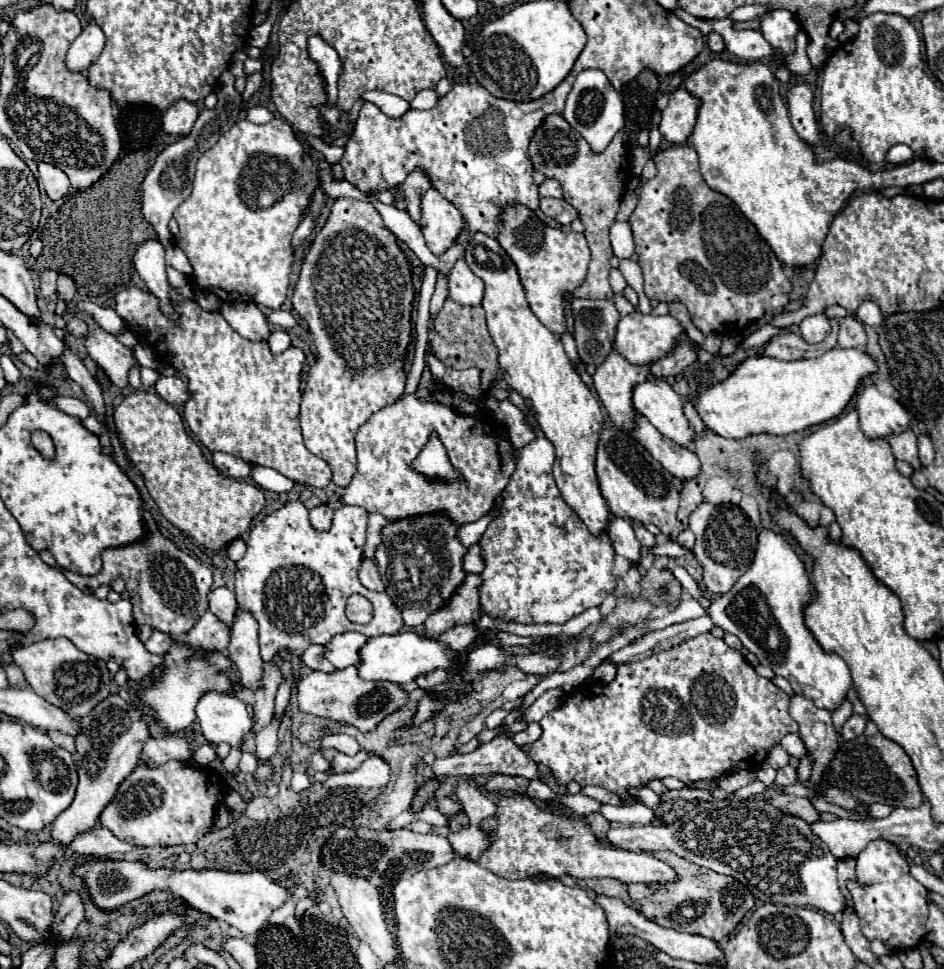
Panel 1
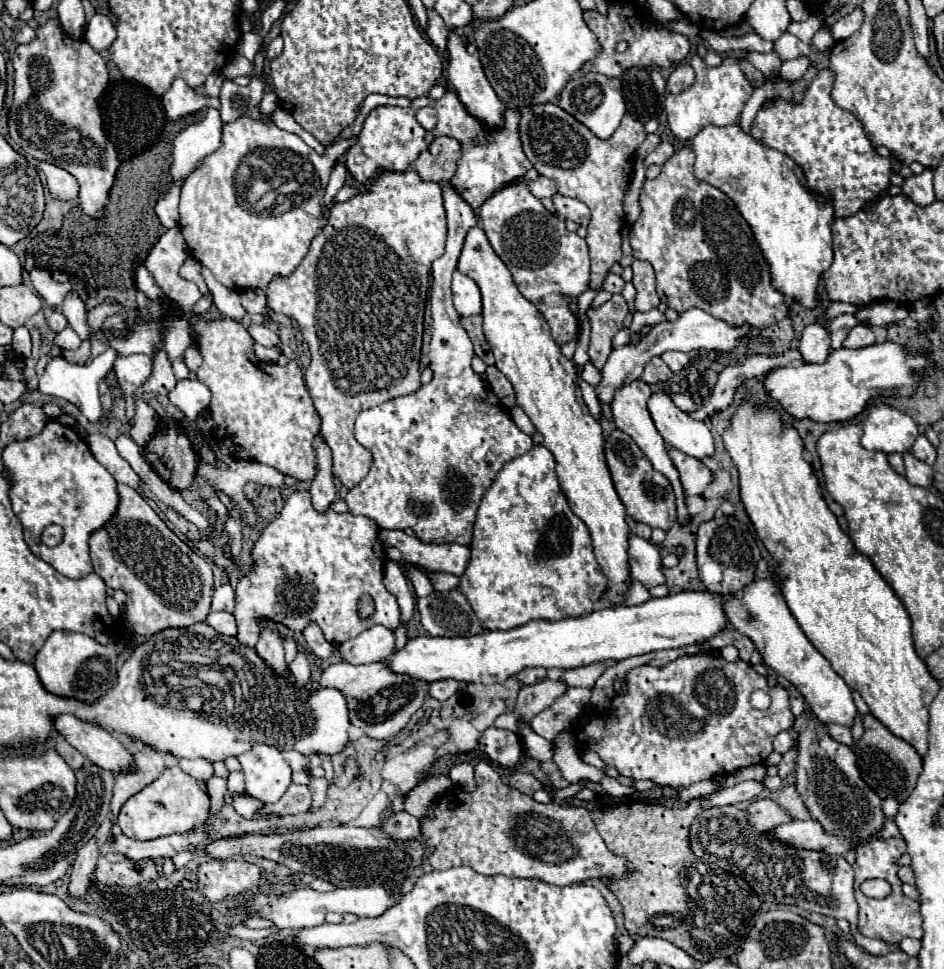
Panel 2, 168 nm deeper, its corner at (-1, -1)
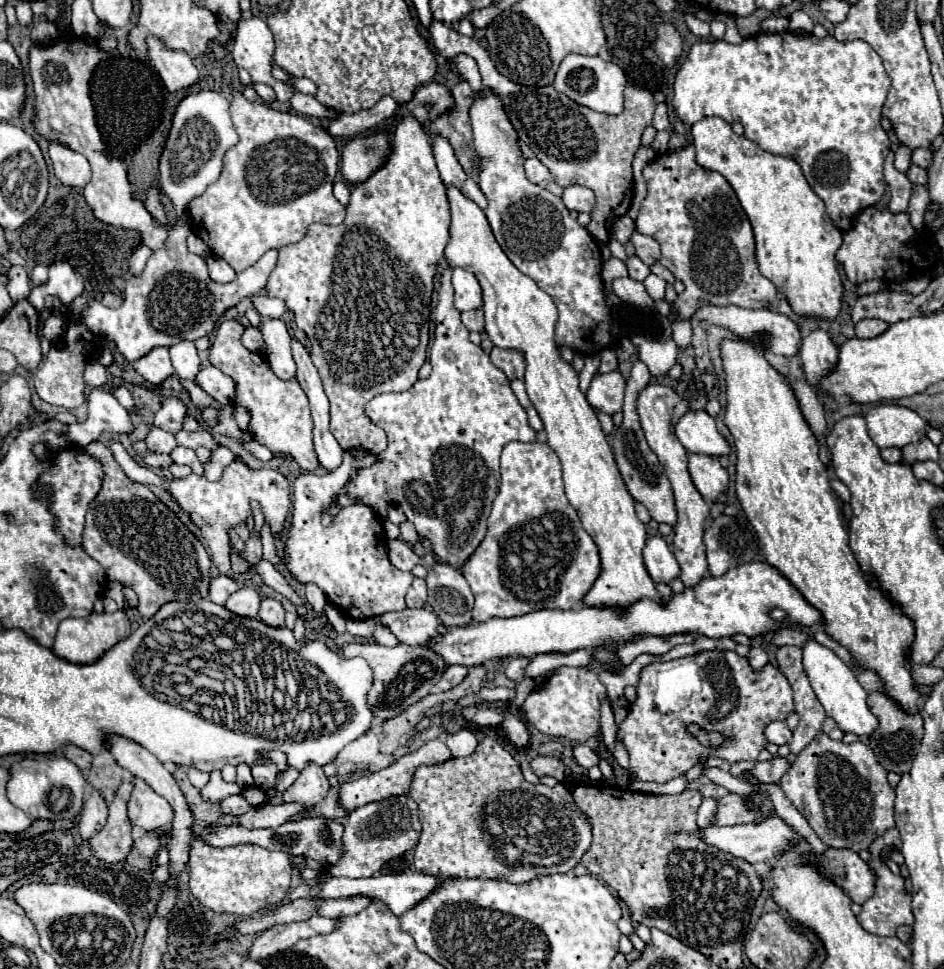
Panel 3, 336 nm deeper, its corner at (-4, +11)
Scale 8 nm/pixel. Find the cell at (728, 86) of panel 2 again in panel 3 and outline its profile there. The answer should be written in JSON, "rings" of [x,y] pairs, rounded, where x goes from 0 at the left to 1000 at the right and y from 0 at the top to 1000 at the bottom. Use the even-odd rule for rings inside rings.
{"rings":[[[800,35],[785,45],[738,43],[713,87],[713,111],[724,128],[736,128],[745,120],[762,120],[770,126],[785,124],[789,140],[808,155],[842,163],[868,204],[872,204],[878,225],[889,237],[899,237],[904,223],[933,206],[938,198],[935,169],[943,157],[942,140],[933,132],[933,109],[944,83],[931,56],[914,41],[887,43],[882,37],[865,41],[861,35]]]}

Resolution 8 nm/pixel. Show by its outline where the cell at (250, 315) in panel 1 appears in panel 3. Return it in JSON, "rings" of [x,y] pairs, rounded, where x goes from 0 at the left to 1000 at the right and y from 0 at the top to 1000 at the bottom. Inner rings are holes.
{"rings":[[[279,328],[276,343],[283,355],[283,372],[287,376],[287,382],[300,392],[313,390],[313,374],[308,369],[308,347],[302,332]]]}

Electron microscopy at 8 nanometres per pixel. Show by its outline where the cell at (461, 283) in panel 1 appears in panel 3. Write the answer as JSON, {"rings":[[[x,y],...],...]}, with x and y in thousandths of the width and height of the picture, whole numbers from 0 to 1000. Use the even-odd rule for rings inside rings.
{"rings":[[[480,277],[480,297],[482,297],[484,320],[495,322],[512,314],[512,301],[501,281],[493,277]]]}

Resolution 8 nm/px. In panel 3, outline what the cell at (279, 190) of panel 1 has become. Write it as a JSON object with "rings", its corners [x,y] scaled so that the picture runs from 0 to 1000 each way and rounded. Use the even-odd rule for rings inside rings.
{"rings":[[[249,95],[245,103],[245,124],[253,138],[253,147],[238,157],[232,186],[221,190],[213,202],[202,206],[200,223],[204,239],[219,250],[224,260],[236,266],[249,281],[257,281],[283,258],[296,258],[298,254],[321,248],[325,235],[334,229],[361,231],[365,225],[365,213],[359,211],[351,198],[359,169],[359,155],[355,144],[346,142],[346,134],[332,130],[319,118],[302,118],[283,111],[281,107],[264,105],[253,95]]]}

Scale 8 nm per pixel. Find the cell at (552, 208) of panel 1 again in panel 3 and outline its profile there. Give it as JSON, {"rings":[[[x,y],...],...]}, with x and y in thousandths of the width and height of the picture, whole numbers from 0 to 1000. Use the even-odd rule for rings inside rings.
{"rings":[[[601,192],[596,198],[599,213],[609,219],[626,219],[630,213],[628,206],[628,198],[620,192]]]}

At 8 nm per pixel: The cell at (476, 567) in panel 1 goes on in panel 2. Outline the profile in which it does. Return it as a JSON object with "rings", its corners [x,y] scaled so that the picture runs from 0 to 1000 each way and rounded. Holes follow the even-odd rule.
{"rings":[[[403,547],[400,555],[409,563],[419,563],[432,582],[449,588],[468,588],[489,594],[496,584],[498,568],[487,561],[447,561],[441,553],[432,553],[426,547]]]}

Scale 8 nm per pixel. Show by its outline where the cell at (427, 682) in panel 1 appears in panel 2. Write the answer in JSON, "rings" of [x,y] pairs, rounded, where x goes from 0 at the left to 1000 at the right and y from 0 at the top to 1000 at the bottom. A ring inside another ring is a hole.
{"rings":[[[464,702],[464,704],[458,704],[456,706],[456,712],[453,712],[453,716],[458,718],[458,720],[462,720],[462,722],[475,722],[477,718],[481,718],[483,716],[483,712],[485,712],[485,702]]]}

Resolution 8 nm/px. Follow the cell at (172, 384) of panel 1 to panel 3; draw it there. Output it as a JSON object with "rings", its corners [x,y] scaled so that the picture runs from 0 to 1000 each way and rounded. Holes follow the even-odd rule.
{"rings":[[[219,378],[215,380],[207,394],[228,413],[232,413],[234,417],[245,417],[249,411],[249,396],[243,388],[238,388],[234,382],[230,382],[228,378]]]}

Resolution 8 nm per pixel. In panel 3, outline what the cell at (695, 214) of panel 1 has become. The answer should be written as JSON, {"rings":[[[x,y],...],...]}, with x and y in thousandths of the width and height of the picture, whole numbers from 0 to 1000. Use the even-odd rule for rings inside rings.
{"rings":[[[726,149],[721,155],[698,159],[692,167],[688,167],[681,173],[681,186],[685,188],[685,202],[679,211],[677,223],[673,227],[675,239],[690,244],[700,254],[700,272],[709,277],[717,289],[724,291],[726,301],[717,305],[715,318],[719,320],[721,330],[730,330],[736,318],[740,316],[740,310],[751,310],[760,316],[779,314],[785,318],[813,318],[815,312],[821,310],[823,297],[817,289],[813,289],[804,281],[804,272],[800,268],[800,244],[796,229],[785,215],[779,196],[774,190],[753,175],[743,173],[736,167],[736,151]]]}

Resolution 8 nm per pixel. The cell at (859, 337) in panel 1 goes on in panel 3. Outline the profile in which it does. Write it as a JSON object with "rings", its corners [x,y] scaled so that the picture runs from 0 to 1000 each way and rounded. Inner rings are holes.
{"rings":[[[927,328],[925,330],[912,330],[906,334],[906,345],[908,345],[908,349],[927,349],[933,343],[938,343],[940,338],[942,338],[942,334],[935,330],[927,330]]]}

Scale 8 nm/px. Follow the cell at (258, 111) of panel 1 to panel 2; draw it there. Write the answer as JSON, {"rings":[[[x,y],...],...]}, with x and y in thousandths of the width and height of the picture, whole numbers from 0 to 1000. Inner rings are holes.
{"rings":[[[290,93],[282,95],[280,101],[278,101],[278,107],[275,107],[275,116],[280,120],[280,124],[286,124],[286,118],[294,111],[294,99]]]}

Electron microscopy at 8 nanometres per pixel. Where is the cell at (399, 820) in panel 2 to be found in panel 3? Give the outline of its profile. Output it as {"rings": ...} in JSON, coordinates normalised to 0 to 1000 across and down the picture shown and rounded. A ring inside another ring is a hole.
{"rings":[[[425,819],[387,830],[374,836],[368,844],[363,861],[365,883],[346,900],[342,900],[338,910],[344,910],[349,904],[368,904],[368,906],[395,904],[410,888],[421,885],[431,877],[435,877],[444,869],[444,861],[446,861],[446,848],[442,840],[442,830],[433,821]]]}

